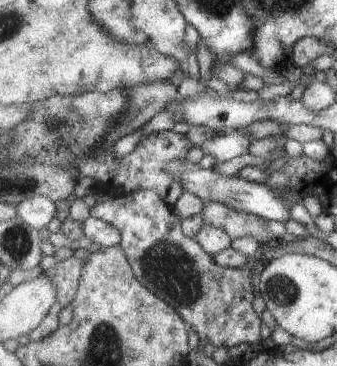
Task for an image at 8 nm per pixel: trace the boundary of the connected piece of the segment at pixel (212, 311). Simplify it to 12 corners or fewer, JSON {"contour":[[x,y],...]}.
{"contour":[[157,191],[92,208],[199,348],[261,343],[253,268],[223,267]]}

